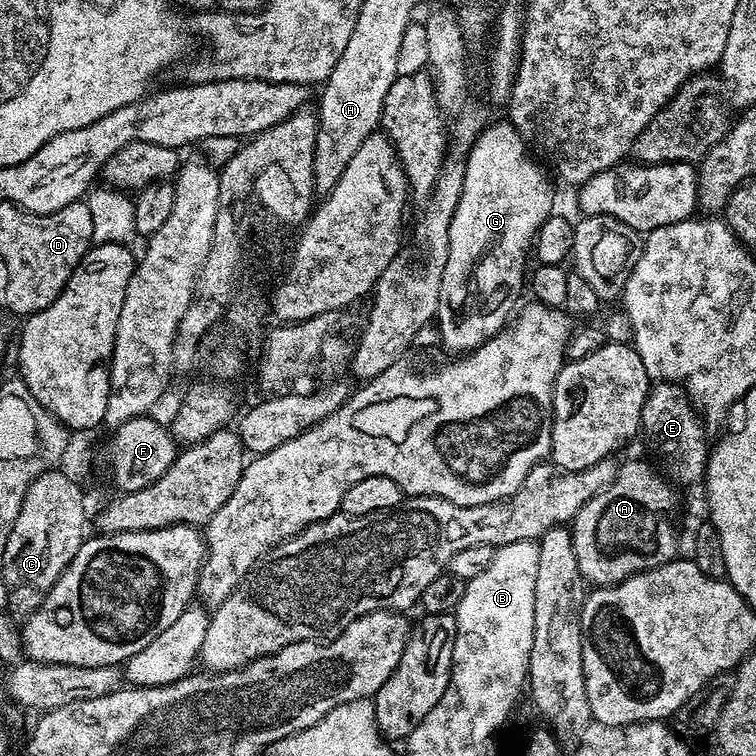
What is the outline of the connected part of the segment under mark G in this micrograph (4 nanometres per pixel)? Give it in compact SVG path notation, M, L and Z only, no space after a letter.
M510 122L503 123L489 123L474 142L466 162L466 182L462 182L462 198L458 198L454 222L450 222L450 254L446 258L446 270L442 274L440 287L444 313L439 317L438 327L440 344L448 347L452 354L473 352L491 336L497 336L504 331L506 327L504 319L508 315L509 317L513 315L517 307L516 295L519 294L520 287L523 284L525 287L526 284L524 259L527 256L529 259L530 249L542 222L546 222L546 218L554 212L552 184L548 181L549 173L547 171L544 173L535 164L537 161L529 155L530 149L515 126Z

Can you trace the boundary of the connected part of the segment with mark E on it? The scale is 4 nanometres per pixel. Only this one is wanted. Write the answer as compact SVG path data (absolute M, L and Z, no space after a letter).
M660 382L651 387L643 403L640 429L658 456L659 467L667 479L696 485L703 481L710 451L706 442L707 431L687 393L679 385Z

